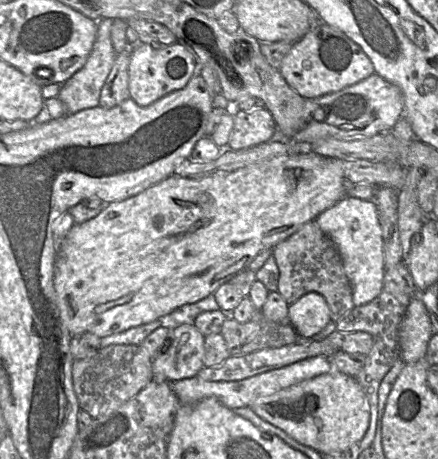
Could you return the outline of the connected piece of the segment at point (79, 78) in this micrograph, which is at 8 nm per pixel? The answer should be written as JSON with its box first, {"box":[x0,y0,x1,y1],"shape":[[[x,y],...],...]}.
{"box":[58,18,116,114],"shape":[[[100,18],[98,20],[98,31],[93,50],[85,65],[61,85],[58,98],[65,105],[67,114],[75,114],[81,110],[99,106],[101,89],[116,60],[116,52],[111,39],[111,26],[113,19]]]}

